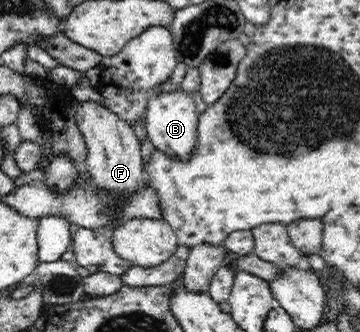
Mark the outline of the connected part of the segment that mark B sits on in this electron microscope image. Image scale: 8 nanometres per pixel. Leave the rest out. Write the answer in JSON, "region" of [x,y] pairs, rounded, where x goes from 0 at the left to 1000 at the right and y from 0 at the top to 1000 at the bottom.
{"region":[[[508,268],[428,286],[411,298],[400,358],[408,404],[428,443],[456,455],[469,473],[519,479],[542,449],[547,413],[547,322],[531,283]]]}

